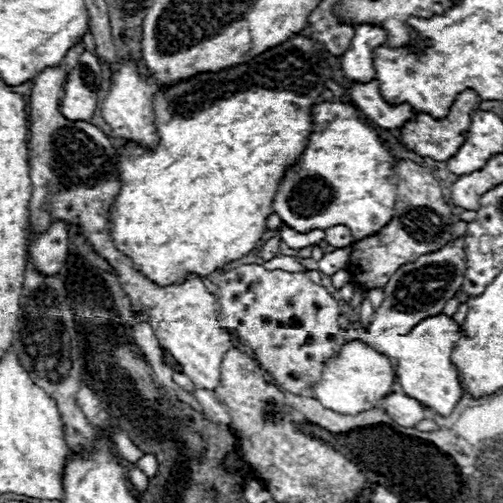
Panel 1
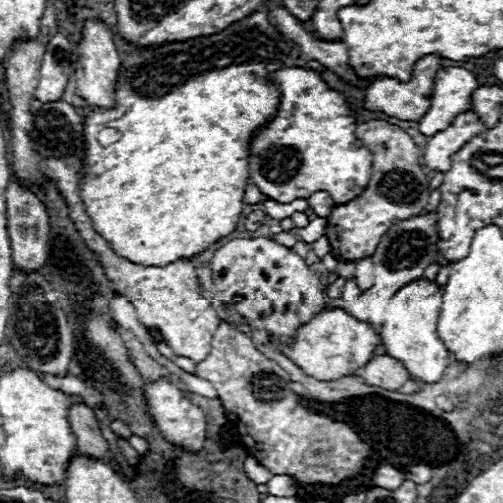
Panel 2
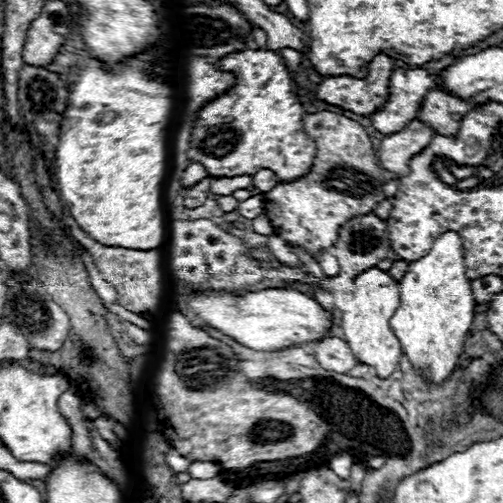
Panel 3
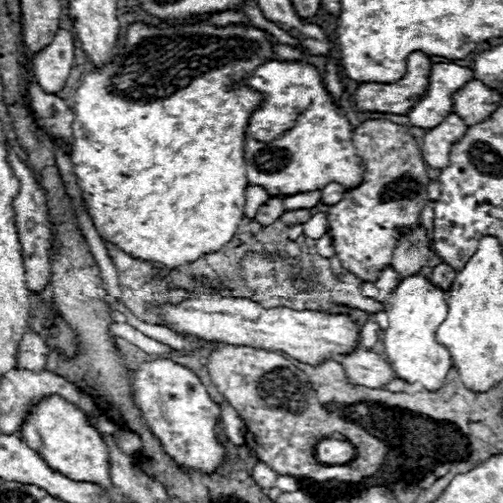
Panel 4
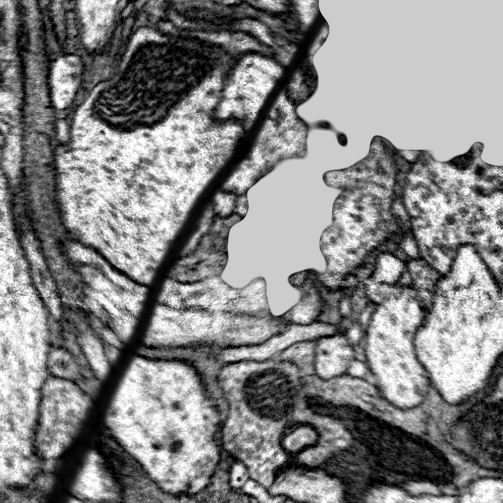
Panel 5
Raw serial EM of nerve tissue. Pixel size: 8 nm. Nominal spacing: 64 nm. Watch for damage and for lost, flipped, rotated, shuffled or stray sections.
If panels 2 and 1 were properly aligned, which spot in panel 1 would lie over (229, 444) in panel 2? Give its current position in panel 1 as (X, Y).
(233, 470)

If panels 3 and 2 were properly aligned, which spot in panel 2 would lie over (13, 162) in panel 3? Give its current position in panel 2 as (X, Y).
(33, 173)

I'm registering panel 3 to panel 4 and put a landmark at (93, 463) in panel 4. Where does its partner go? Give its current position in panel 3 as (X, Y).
(63, 449)

